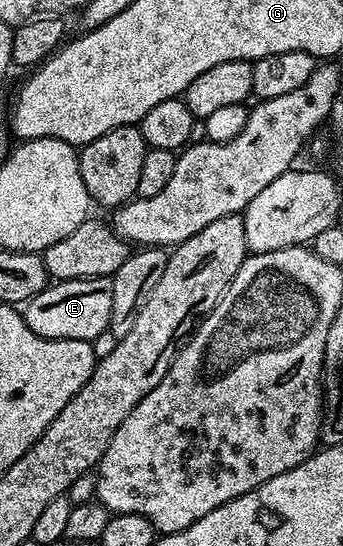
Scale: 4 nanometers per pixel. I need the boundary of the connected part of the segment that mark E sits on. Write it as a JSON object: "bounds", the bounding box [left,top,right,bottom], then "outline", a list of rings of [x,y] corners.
{"bounds":[23,277,112,342],"outline":[[[84,277],[78,281],[57,281],[51,283],[39,295],[24,302],[23,316],[27,327],[35,331],[35,335],[55,339],[56,341],[96,342],[96,337],[106,336],[111,319],[111,287],[112,280],[107,277]]]}

